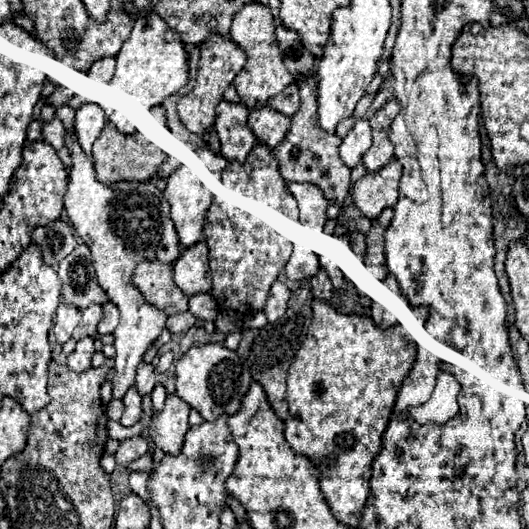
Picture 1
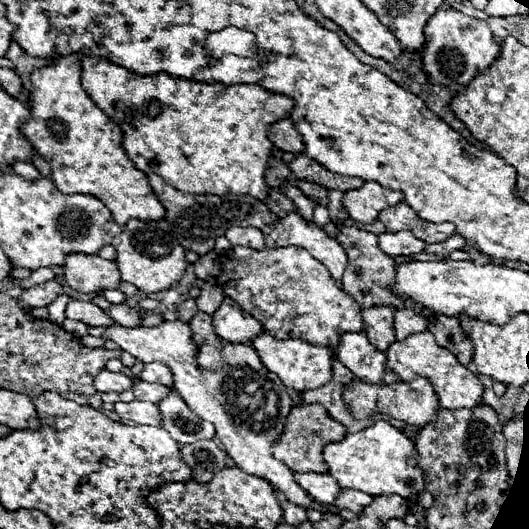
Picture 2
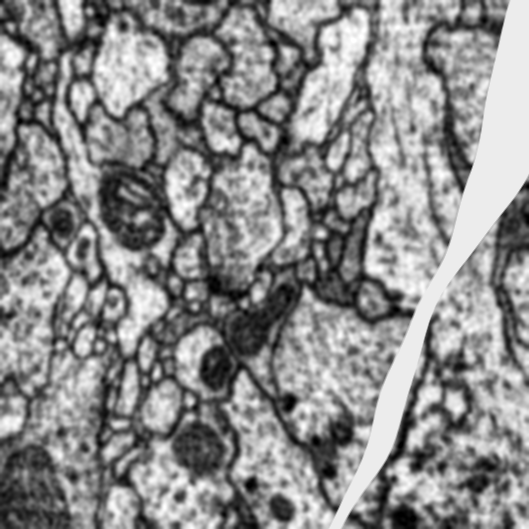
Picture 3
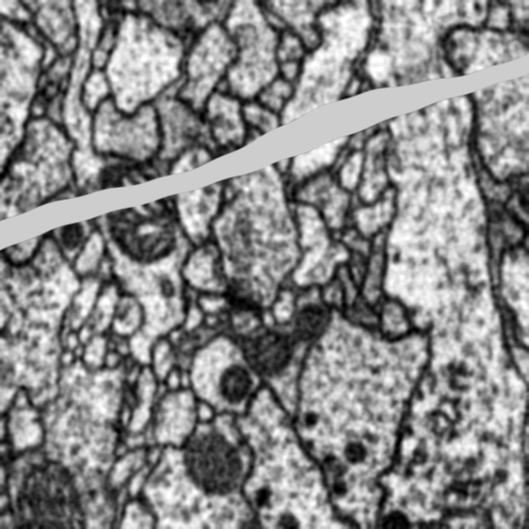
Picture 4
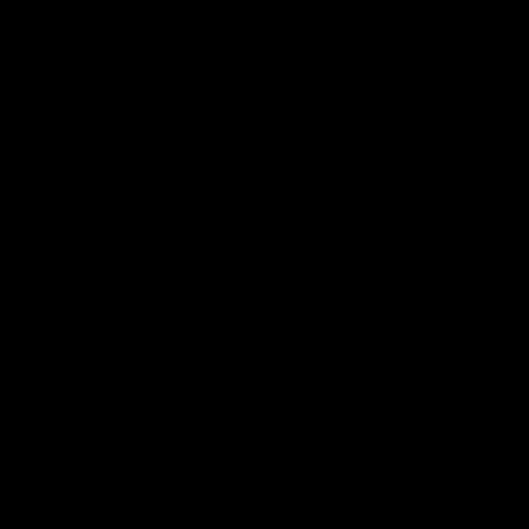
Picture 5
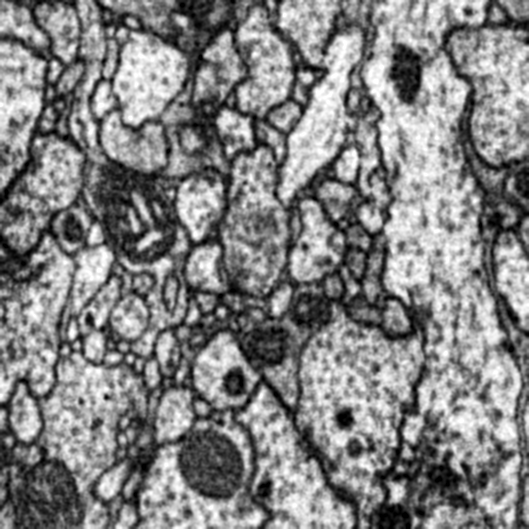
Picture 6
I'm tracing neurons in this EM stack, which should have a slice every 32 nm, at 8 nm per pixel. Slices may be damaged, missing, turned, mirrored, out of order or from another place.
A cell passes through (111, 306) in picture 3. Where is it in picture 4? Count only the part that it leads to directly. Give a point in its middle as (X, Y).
(128, 317)

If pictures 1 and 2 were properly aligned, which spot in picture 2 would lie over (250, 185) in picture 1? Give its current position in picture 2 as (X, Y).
(321, 315)

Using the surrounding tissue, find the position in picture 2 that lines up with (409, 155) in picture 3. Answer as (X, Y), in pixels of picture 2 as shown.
(430, 169)

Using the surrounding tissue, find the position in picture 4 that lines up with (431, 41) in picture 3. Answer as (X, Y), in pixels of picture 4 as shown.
(451, 42)

